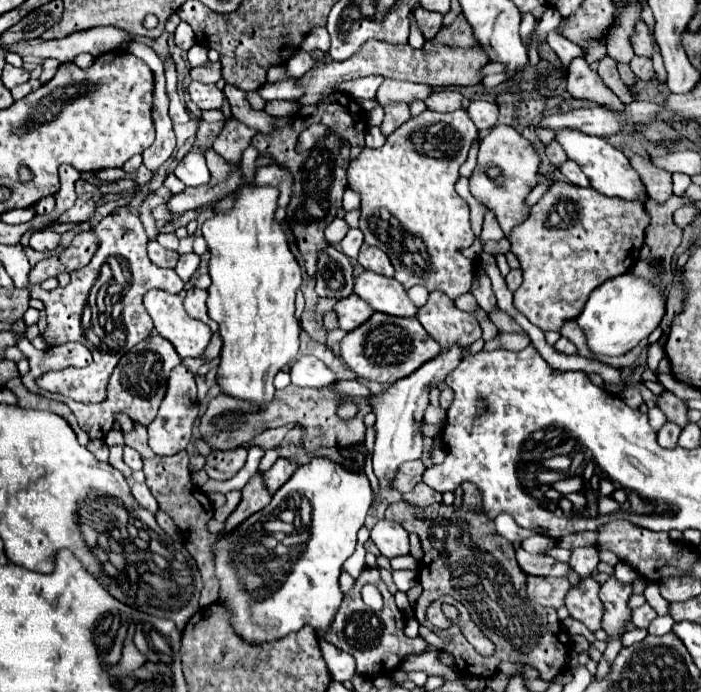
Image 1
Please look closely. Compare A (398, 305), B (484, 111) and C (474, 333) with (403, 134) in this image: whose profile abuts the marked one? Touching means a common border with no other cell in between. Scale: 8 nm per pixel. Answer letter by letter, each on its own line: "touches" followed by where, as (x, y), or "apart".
A: touches (400, 283)
B: touches (472, 120)
C: touches (443, 293)

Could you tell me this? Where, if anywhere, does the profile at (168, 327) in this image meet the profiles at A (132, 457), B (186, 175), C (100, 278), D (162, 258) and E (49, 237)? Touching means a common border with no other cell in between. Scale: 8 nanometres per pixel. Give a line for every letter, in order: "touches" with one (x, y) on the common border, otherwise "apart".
A: apart
B: apart
C: touches (144, 305)
D: apart
E: apart

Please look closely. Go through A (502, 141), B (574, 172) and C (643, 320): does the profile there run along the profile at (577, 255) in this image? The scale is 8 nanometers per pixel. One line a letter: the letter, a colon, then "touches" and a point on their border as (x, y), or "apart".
A: touches (526, 219)
B: touches (578, 186)
C: touches (599, 286)

